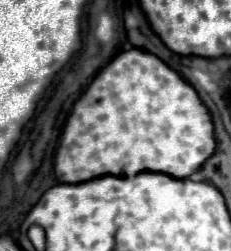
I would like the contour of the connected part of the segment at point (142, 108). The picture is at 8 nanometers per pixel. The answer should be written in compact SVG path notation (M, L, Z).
M131 48L117 54L75 102L55 154L55 178L65 184L79 184L105 174L135 176L139 172L161 172L173 178L187 178L213 154L213 150L213 122L193 86L157 56Z

